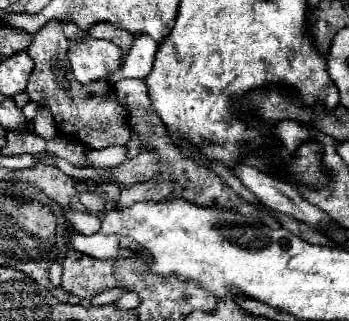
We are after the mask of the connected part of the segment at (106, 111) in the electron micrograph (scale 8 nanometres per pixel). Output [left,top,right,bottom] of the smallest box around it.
[28,20,130,150]

